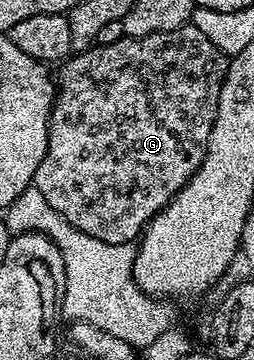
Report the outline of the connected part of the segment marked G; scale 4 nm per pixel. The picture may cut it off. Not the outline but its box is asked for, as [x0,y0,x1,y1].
[32,23,230,245]

